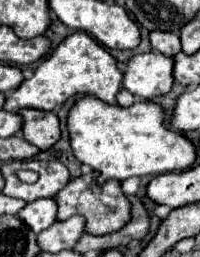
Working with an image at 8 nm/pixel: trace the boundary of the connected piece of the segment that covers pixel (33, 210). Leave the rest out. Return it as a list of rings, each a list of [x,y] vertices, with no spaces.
[[[39,198],[35,202],[29,202],[23,210],[17,214],[35,234],[49,228],[55,222],[57,216],[57,202],[53,198]]]

